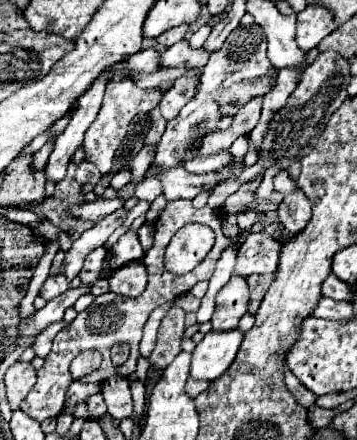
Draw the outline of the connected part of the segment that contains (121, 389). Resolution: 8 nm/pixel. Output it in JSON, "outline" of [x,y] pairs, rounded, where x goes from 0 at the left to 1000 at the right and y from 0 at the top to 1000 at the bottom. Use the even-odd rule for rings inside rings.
{"outline":[[[317,857],[289,870],[283,898],[300,916],[300,934],[317,952],[339,957],[373,939],[373,911],[361,889],[361,866],[345,857]]]}

